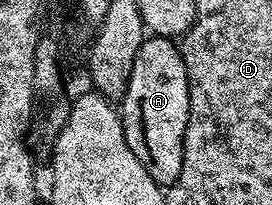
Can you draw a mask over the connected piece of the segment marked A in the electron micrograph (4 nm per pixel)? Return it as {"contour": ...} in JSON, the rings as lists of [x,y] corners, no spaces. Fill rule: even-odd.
{"contour":[[[158,36],[144,37],[141,48],[133,60],[133,72],[129,72],[127,91],[121,97],[121,117],[123,131],[133,156],[141,160],[141,165],[149,176],[161,187],[170,188],[181,176],[183,163],[183,137],[189,120],[189,80],[185,72],[185,60],[182,49],[172,39]]]}

